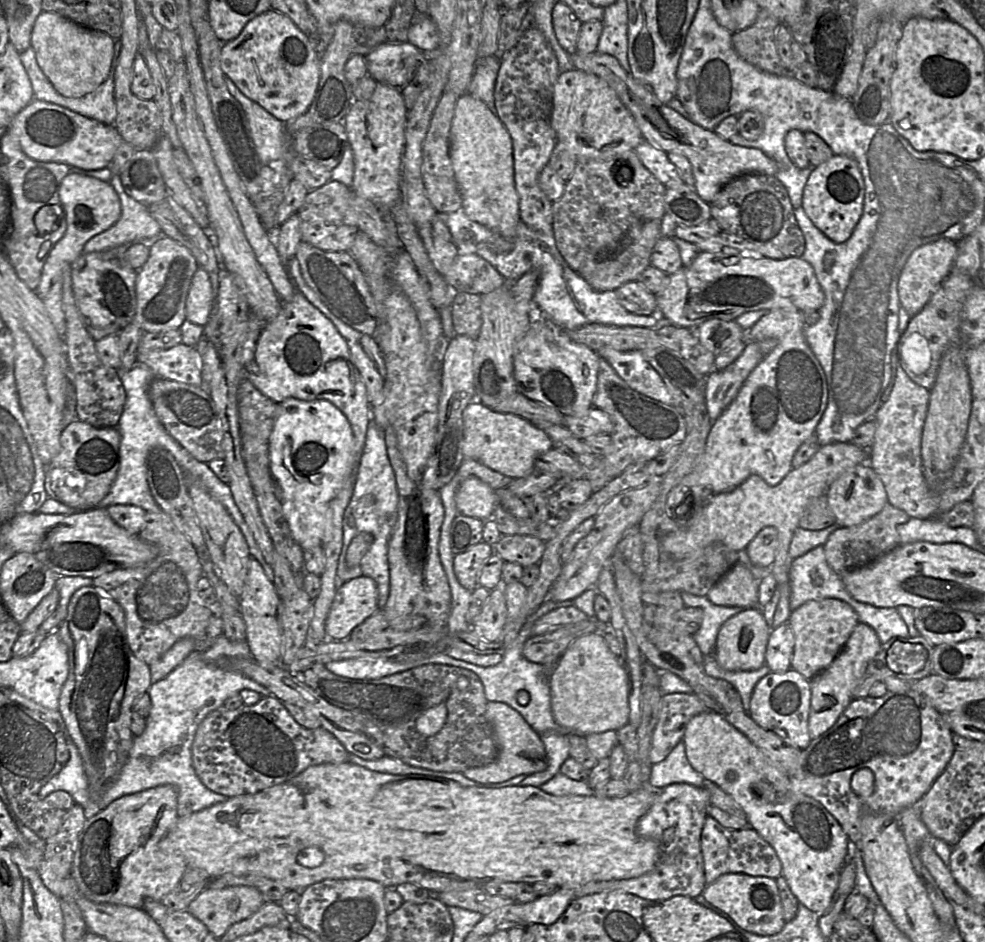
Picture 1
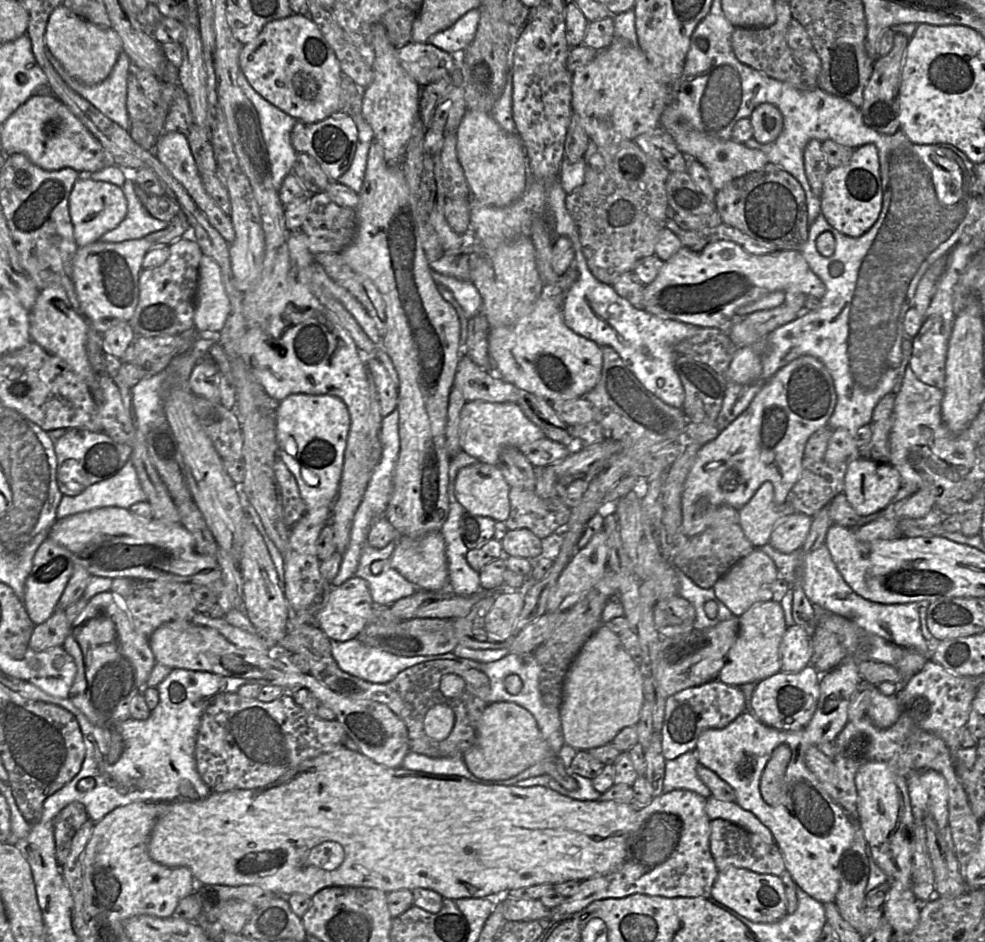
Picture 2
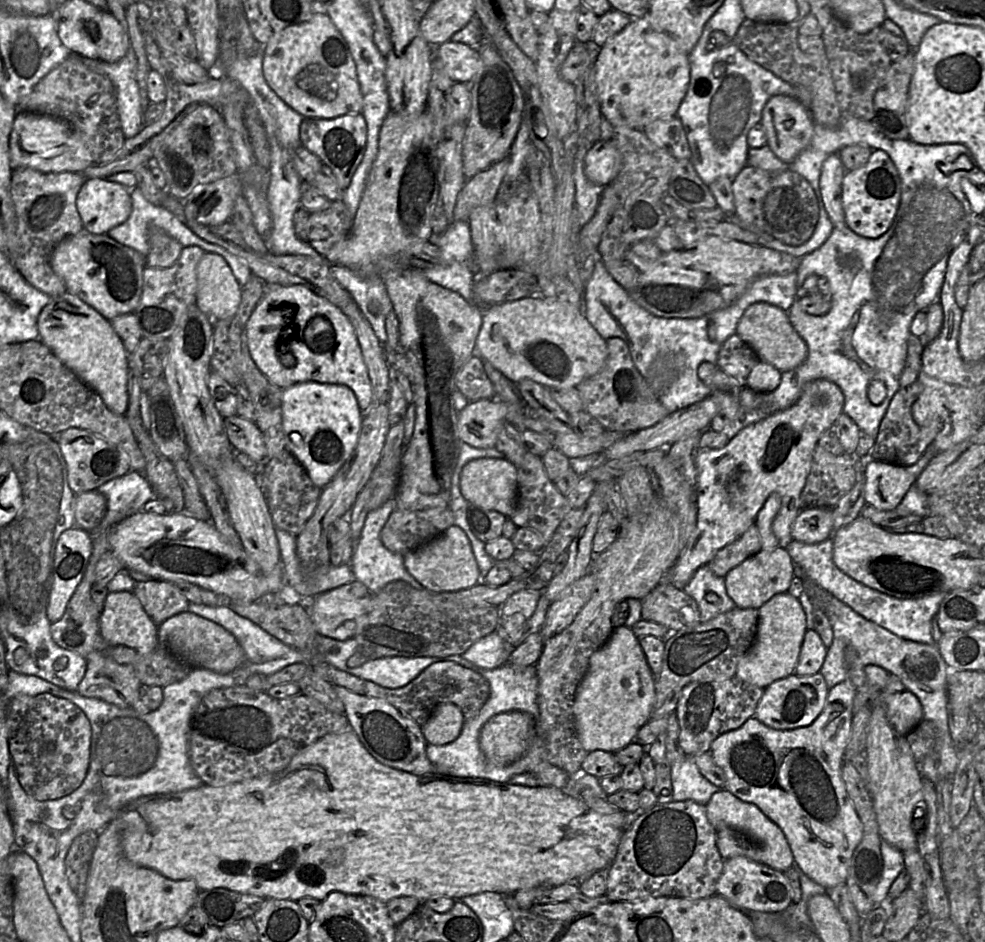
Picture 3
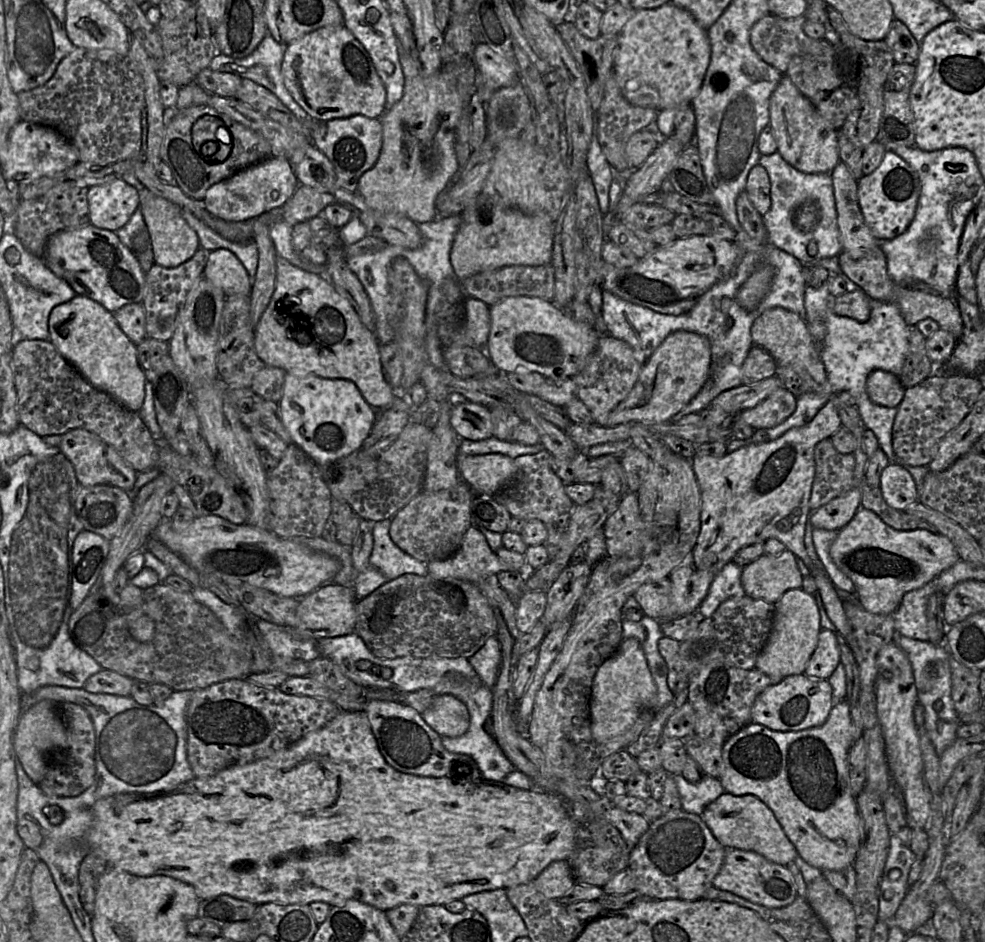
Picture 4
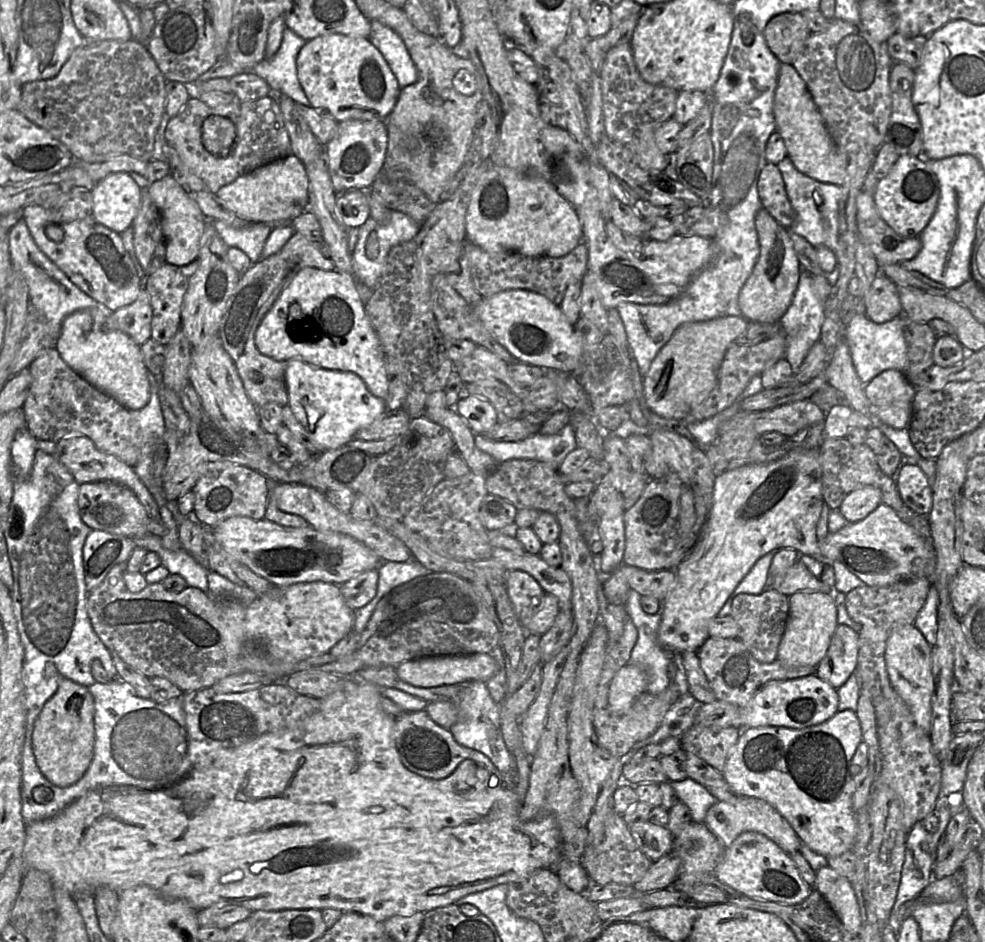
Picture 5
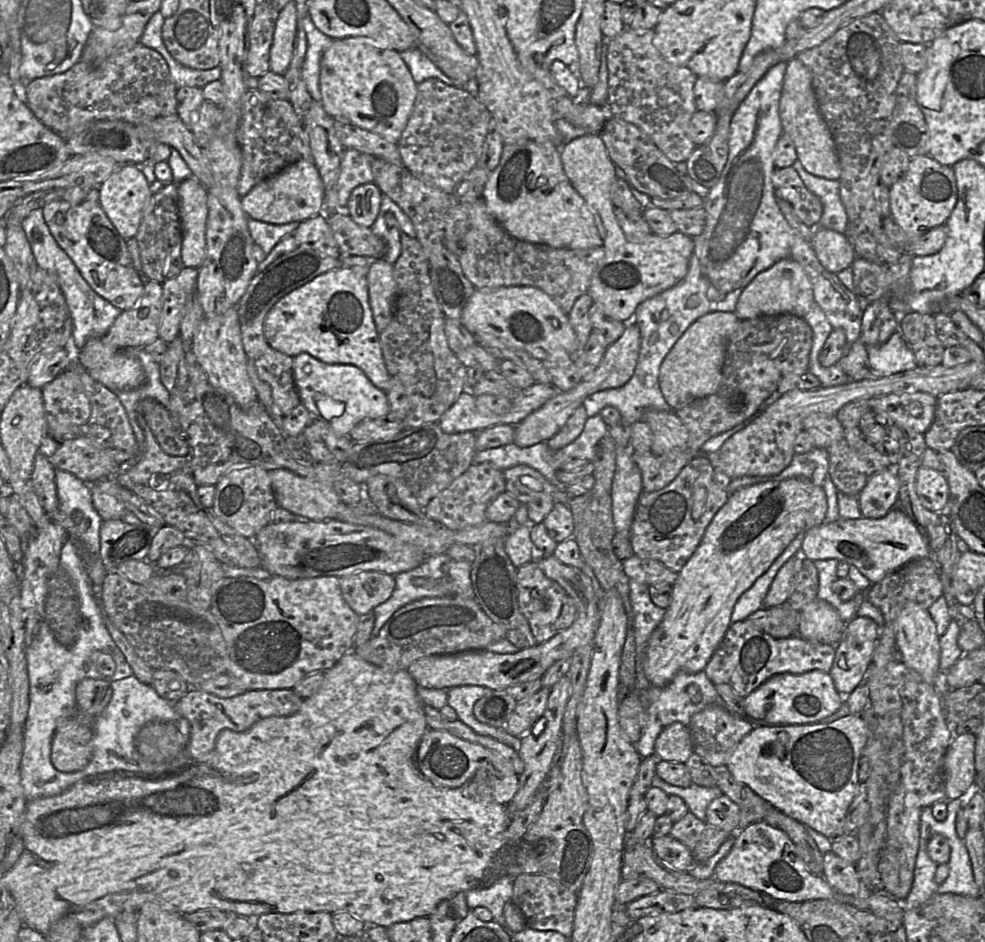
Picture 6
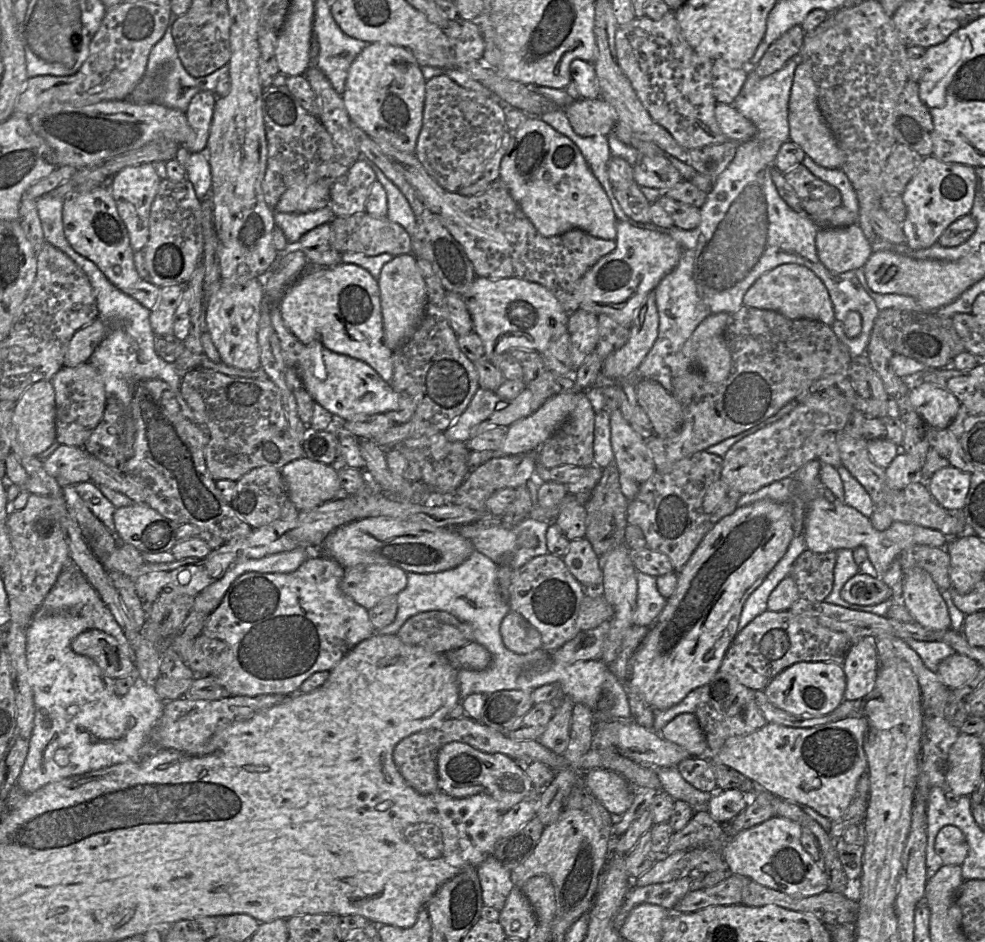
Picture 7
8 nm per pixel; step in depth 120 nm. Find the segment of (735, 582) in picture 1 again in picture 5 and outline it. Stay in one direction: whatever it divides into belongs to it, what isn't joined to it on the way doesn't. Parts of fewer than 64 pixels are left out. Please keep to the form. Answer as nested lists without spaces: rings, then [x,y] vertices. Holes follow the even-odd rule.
[[[797,561],[783,577],[768,578],[767,589],[774,590],[786,596],[800,591],[814,591],[831,594],[833,588],[825,585],[818,578],[813,576],[805,565]]]

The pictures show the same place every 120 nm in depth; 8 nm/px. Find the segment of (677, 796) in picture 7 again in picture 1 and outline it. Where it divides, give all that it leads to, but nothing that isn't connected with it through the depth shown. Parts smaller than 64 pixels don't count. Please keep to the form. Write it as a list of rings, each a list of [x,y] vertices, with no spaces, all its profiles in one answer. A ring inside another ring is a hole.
[[[683,741],[679,742],[663,761],[652,764],[647,786],[661,789],[673,783],[687,783],[696,787],[704,784],[703,776],[687,759]]]

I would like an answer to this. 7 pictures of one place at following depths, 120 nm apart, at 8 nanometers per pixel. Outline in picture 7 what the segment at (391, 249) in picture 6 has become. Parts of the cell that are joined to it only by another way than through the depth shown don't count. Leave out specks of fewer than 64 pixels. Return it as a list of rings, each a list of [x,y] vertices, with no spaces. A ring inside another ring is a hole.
[[[371,162],[371,164],[373,164],[371,167],[376,174],[376,181],[382,184],[387,195],[386,217],[401,225],[412,237],[415,228],[415,216],[409,202],[383,172],[374,166],[375,163]]]

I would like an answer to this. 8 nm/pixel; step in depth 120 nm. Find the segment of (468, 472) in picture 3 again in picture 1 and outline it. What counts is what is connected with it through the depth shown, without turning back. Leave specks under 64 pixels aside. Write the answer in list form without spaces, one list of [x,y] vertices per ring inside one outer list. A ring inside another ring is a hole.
[[[477,477],[464,480],[456,490],[455,503],[459,514],[488,520],[500,505],[497,491]]]

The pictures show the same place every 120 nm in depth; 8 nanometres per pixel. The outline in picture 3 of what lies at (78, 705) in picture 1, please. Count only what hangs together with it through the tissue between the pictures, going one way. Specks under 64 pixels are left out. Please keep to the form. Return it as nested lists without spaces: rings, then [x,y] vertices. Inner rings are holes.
[[[132,591],[110,592],[106,596],[99,620],[99,632],[108,647],[124,645],[141,655],[149,654],[159,645],[157,627]],[[95,651],[86,657],[87,669],[76,692],[120,708],[131,707],[141,684],[130,664],[118,664],[108,654]]]

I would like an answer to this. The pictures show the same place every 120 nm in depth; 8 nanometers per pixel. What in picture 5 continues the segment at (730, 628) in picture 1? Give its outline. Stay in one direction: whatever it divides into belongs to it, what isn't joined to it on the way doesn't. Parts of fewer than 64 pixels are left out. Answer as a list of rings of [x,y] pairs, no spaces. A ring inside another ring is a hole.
[[[800,591],[789,596],[789,614],[776,660],[790,666],[817,666],[825,657],[837,628],[838,608],[832,594]]]

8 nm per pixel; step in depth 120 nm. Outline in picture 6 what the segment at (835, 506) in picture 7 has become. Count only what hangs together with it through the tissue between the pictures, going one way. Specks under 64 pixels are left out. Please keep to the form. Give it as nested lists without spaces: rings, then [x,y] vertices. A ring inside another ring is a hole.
[[[898,506],[884,517],[823,522],[806,533],[800,554],[816,561],[837,559],[855,566],[873,584],[912,560],[930,556],[927,539],[914,521]]]

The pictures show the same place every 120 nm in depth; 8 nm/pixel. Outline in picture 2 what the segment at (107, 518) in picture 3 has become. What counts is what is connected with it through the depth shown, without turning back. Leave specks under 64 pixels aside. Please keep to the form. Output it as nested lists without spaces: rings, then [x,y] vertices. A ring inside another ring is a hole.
[[[128,459],[115,475],[91,485],[79,495],[63,496],[57,508],[57,518],[105,507],[128,509],[146,500],[136,468]]]

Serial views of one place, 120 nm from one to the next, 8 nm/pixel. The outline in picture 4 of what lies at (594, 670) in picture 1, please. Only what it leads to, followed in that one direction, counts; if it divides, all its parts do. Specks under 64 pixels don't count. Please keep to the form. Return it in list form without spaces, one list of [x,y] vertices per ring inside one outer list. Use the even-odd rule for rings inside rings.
[[[624,638],[616,653],[598,669],[589,703],[591,733],[597,743],[621,735],[645,709],[656,709],[657,687],[643,649],[636,638]]]

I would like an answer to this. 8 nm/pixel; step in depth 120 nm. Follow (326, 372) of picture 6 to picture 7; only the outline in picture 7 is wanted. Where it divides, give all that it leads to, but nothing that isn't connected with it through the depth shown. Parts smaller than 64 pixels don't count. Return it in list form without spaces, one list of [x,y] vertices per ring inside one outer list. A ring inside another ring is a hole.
[[[319,341],[304,346],[297,360],[297,370],[314,402],[339,419],[336,425],[356,415],[382,414],[398,406],[397,392],[371,366],[353,357],[332,352]]]

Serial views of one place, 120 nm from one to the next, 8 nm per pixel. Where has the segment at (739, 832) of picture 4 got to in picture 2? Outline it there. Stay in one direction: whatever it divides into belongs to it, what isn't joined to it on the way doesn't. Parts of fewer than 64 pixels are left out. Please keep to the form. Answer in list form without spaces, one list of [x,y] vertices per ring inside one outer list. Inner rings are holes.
[[[710,796],[706,801],[705,811],[710,820],[727,820],[749,832],[758,834],[768,843],[775,843],[769,828],[752,812],[743,809],[737,802],[722,801]]]

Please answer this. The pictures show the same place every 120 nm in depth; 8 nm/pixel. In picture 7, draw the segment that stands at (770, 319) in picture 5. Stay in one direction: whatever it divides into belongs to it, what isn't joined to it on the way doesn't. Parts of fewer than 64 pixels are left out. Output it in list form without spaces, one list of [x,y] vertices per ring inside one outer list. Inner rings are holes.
[[[794,263],[782,264],[758,278],[745,293],[743,305],[776,311],[794,320],[813,319],[830,327],[835,323],[833,304],[825,284],[812,270]]]

